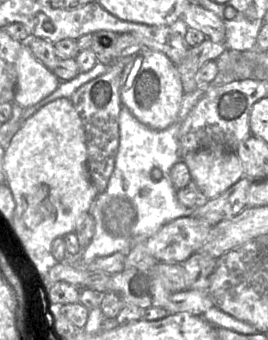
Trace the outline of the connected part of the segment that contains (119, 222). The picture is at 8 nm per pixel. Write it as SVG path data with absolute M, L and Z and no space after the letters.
M126 108L119 115L119 146L114 169L104 191L98 193L88 213L94 218L95 229L90 243L80 256L69 256L65 249L65 259L61 262L71 264L77 270L86 270L86 266L96 258L109 256L119 251L127 251L134 244L145 244L165 224L184 216L193 216L195 208L188 208L176 198L176 188L170 170L181 160L178 134L181 122L174 122L163 130L153 129L140 121Z

